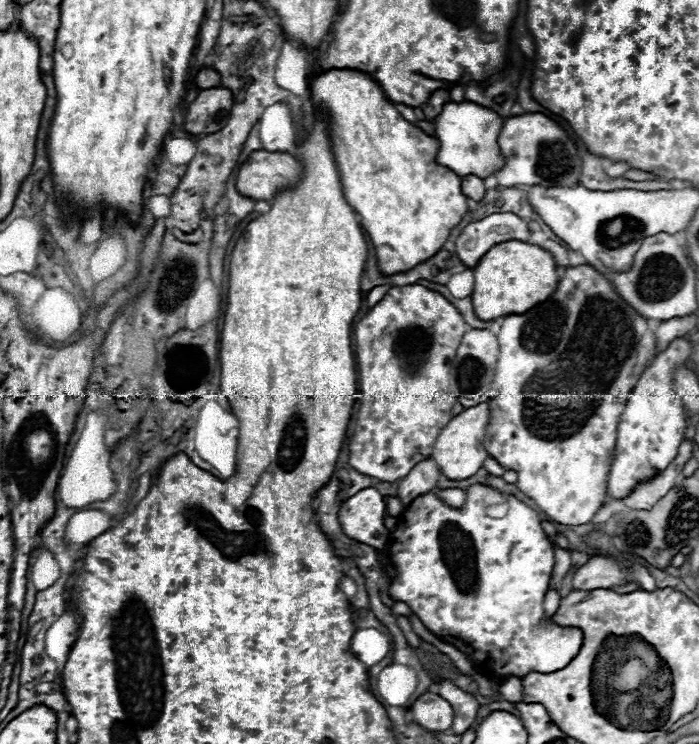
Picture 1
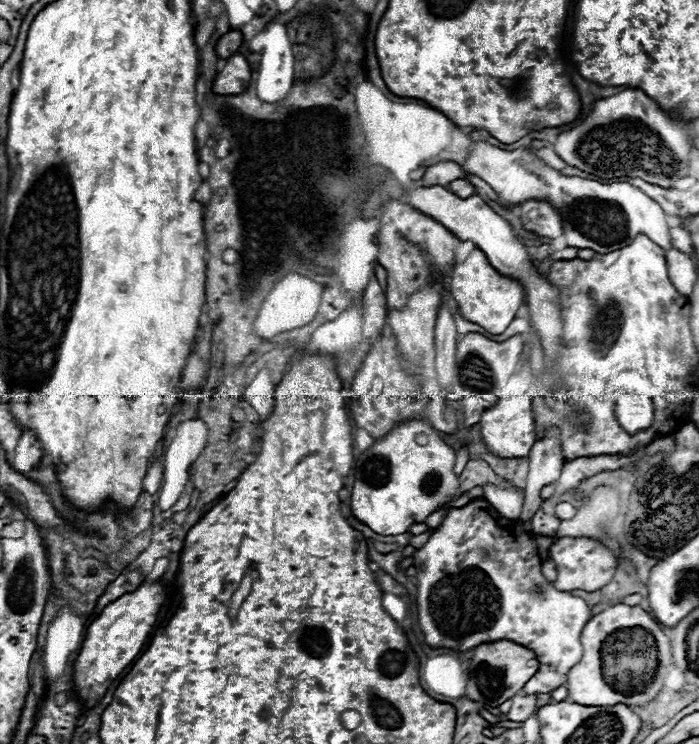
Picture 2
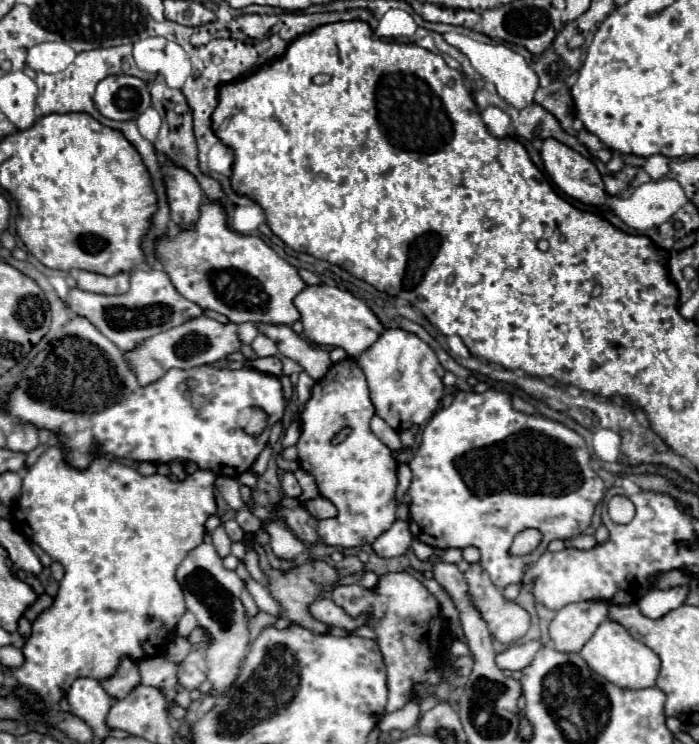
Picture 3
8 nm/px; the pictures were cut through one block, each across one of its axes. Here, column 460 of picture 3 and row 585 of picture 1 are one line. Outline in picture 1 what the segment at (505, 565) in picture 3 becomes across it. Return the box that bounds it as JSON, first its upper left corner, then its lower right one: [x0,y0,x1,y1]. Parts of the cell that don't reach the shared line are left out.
[388,484,584,680]

